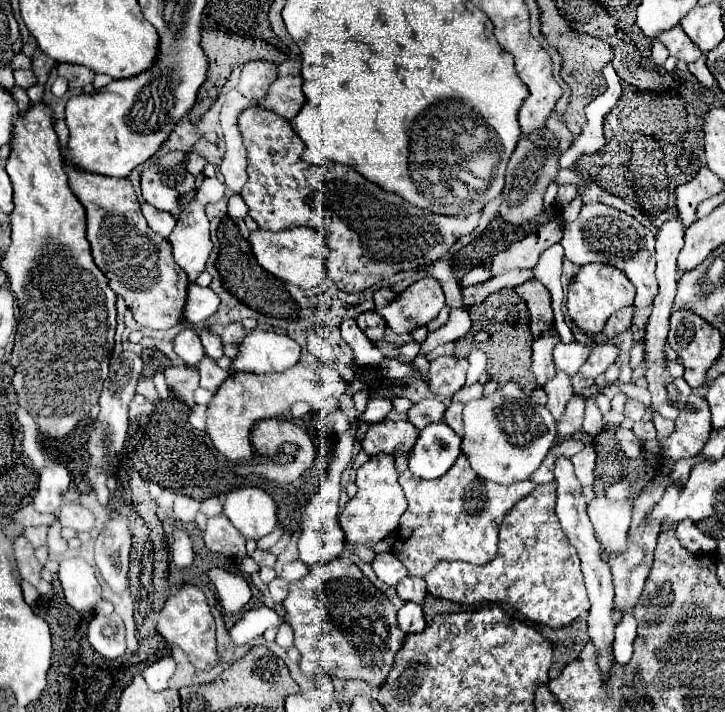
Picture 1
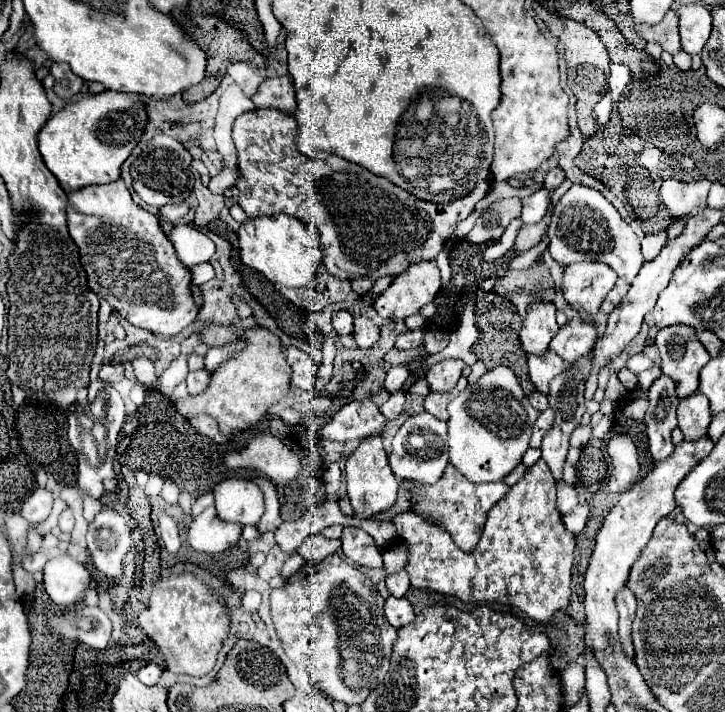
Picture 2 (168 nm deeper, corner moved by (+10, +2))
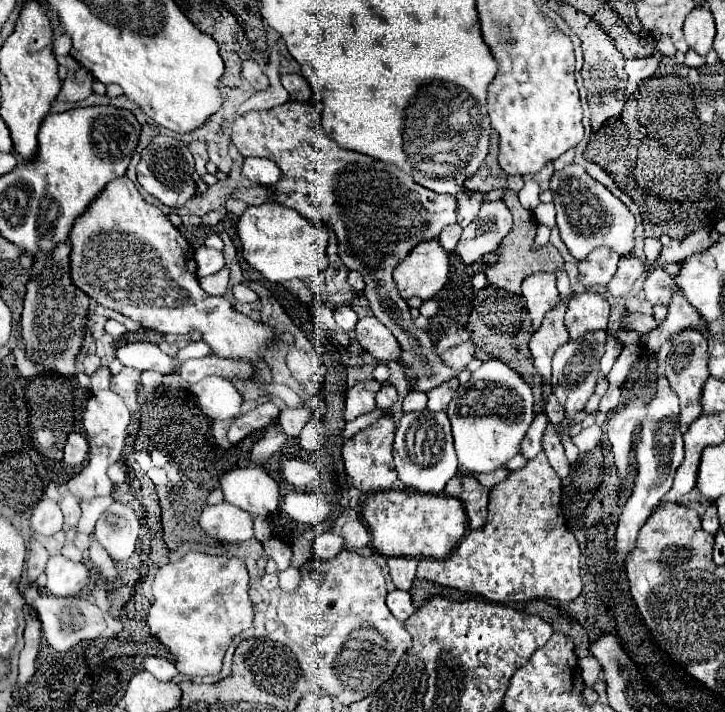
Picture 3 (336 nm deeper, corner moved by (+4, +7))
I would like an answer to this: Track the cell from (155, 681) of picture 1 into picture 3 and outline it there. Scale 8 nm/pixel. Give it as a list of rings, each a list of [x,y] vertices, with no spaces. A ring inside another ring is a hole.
[[[149,657],[145,659],[145,669],[159,681],[171,681],[173,677],[177,677],[177,669],[171,661],[161,659],[161,657]]]

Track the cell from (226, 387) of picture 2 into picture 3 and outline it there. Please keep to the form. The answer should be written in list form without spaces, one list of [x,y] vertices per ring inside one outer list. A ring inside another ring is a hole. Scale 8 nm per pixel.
[[[121,177],[111,181],[103,193],[95,201],[91,201],[91,209],[75,221],[71,229],[71,279],[73,283],[83,289],[93,301],[97,301],[103,307],[115,309],[123,313],[125,317],[141,323],[145,329],[153,329],[163,335],[189,335],[191,331],[199,331],[203,335],[203,341],[207,341],[217,357],[225,359],[243,359],[257,367],[259,359],[265,359],[265,351],[281,341],[289,343],[291,335],[277,333],[271,325],[265,325],[261,321],[253,321],[251,317],[237,313],[231,303],[223,297],[211,297],[199,287],[197,279],[197,263],[193,259],[193,249],[187,243],[187,239],[171,225],[167,215],[155,207],[149,205],[131,179]]]

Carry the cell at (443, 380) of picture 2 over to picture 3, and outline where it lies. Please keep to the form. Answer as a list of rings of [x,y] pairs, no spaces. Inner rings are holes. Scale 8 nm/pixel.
[[[465,341],[465,343],[457,345],[457,347],[451,347],[441,357],[443,357],[443,363],[447,367],[453,367],[453,369],[461,371],[461,369],[465,369],[473,361],[473,343]]]

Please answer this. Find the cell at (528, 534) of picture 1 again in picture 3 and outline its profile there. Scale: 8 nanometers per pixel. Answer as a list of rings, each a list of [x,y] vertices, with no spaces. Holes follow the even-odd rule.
[[[541,451],[535,459],[531,459],[523,469],[513,471],[503,483],[491,489],[489,501],[489,519],[485,527],[477,531],[469,531],[457,549],[445,559],[417,559],[417,579],[427,579],[433,583],[441,583],[463,593],[485,597],[493,603],[509,603],[509,601],[533,601],[533,599],[557,599],[557,601],[573,601],[581,593],[581,569],[579,569],[581,549],[575,535],[569,531],[565,523],[565,515],[561,511],[561,479],[551,469],[547,455]]]

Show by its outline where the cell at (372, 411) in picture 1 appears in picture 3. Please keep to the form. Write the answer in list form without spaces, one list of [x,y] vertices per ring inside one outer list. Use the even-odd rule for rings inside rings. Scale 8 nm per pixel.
[[[327,531],[327,533],[316,537],[312,551],[315,559],[329,561],[329,559],[333,559],[343,547],[345,547],[343,537],[337,535],[337,533],[333,533],[333,531]]]

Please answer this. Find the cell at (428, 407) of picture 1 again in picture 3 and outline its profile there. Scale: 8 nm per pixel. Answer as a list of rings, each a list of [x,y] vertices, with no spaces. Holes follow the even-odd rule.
[[[381,387],[381,391],[375,397],[379,409],[389,409],[397,401],[397,391],[395,387]]]

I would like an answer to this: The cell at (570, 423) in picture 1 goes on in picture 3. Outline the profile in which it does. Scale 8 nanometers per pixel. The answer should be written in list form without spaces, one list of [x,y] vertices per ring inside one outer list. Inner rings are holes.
[[[537,413],[533,423],[531,423],[531,427],[529,427],[529,431],[527,431],[527,435],[525,435],[525,439],[523,439],[523,445],[521,445],[521,453],[527,459],[533,459],[543,449],[541,439],[543,439],[543,433],[545,433],[547,425],[549,425],[547,415],[545,413]]]

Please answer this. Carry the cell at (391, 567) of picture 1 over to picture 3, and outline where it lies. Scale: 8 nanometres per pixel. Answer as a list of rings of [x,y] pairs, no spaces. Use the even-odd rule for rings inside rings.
[[[349,521],[345,527],[343,527],[343,537],[345,537],[345,543],[347,547],[353,547],[353,549],[361,549],[361,547],[369,547],[371,543],[371,533],[367,529],[367,525],[363,521]]]

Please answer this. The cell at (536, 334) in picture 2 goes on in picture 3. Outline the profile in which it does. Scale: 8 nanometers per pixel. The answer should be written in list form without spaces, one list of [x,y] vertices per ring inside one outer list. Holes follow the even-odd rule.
[[[535,273],[523,281],[523,297],[527,301],[533,329],[537,331],[543,317],[559,303],[559,291],[555,287],[555,273]]]

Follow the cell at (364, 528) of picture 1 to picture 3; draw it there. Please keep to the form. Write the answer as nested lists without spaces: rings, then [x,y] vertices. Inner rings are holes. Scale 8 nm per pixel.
[[[379,419],[375,425],[359,431],[355,437],[345,441],[343,445],[343,461],[345,461],[345,471],[353,479],[353,487],[361,491],[363,497],[371,493],[381,493],[387,489],[397,487],[397,477],[395,477],[395,467],[393,467],[393,433],[395,425],[391,419]]]

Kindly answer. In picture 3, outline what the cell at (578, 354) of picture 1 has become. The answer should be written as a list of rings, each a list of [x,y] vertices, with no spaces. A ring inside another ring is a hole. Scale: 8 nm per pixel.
[[[585,291],[581,295],[573,295],[565,313],[565,327],[571,339],[585,337],[587,333],[607,329],[609,321],[609,303],[601,293]]]

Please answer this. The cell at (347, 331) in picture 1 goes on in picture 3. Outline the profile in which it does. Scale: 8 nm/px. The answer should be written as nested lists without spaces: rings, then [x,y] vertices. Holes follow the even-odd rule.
[[[341,305],[341,307],[335,309],[335,323],[337,323],[343,331],[351,333],[351,331],[355,329],[357,321],[359,321],[359,317],[357,317],[357,313],[355,313],[349,305]]]

